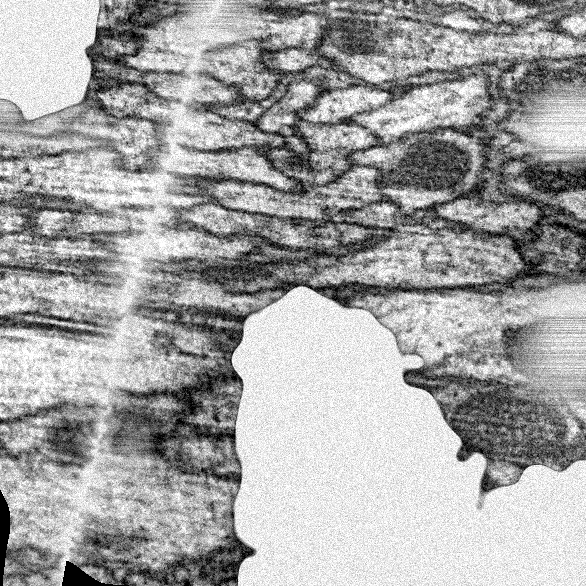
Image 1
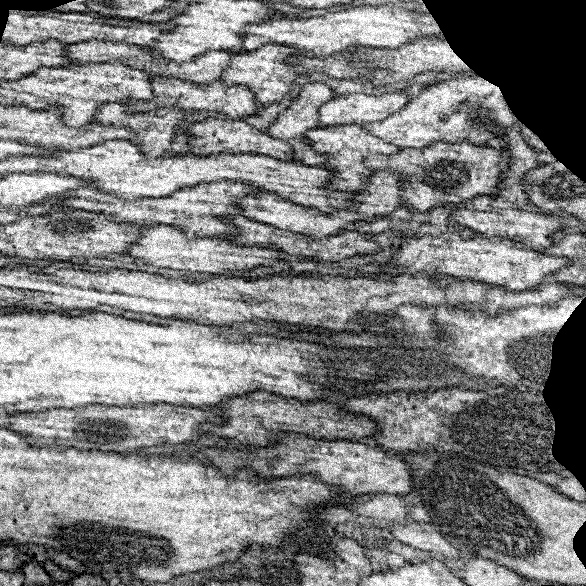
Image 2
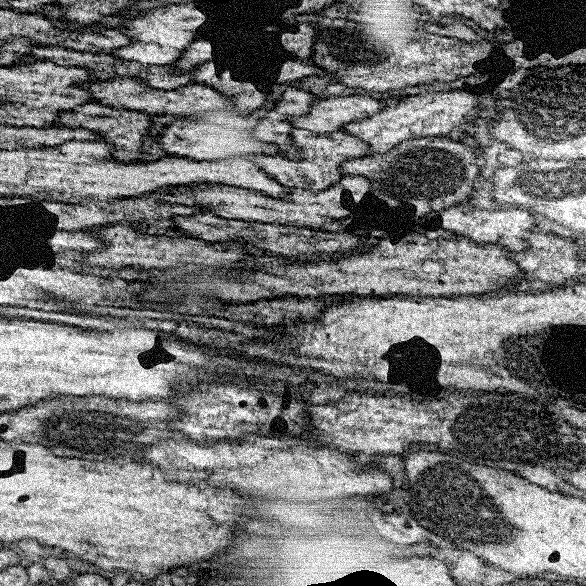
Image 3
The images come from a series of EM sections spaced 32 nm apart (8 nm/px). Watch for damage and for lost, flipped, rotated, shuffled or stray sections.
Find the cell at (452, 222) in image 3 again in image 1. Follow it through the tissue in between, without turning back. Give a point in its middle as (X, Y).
(516, 219)

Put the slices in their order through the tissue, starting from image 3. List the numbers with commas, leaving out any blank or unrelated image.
3, 1, 2

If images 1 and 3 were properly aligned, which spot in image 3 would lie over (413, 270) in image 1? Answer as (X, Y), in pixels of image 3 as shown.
(411, 278)

